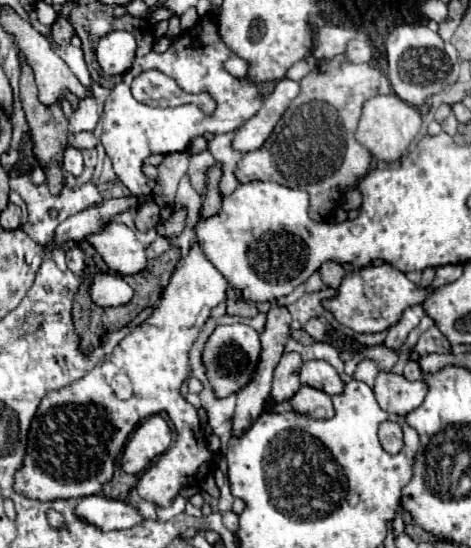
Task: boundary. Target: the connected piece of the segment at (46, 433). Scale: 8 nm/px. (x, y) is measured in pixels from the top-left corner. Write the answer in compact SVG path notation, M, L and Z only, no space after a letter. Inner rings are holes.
M194 243L164 289L160 309L122 339L114 353L104 357L84 379L50 391L42 399L30 427L24 467L16 473L16 491L42 501L98 493L112 479L114 457L122 451L130 431L136 429L140 419L162 411L176 427L176 445L142 473L136 485L138 494L168 507L184 485L200 487L210 473L212 453L202 435L198 413L180 395L180 387L188 377L188 351L200 331L198 327L226 299L226 289L228 281Z

